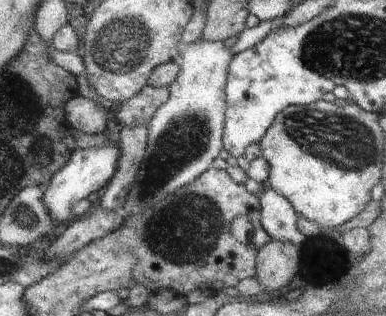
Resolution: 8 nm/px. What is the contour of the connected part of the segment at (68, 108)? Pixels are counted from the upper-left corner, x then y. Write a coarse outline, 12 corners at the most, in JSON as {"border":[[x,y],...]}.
{"border":[[79,94],[65,103],[74,130],[107,129],[111,108]]}

